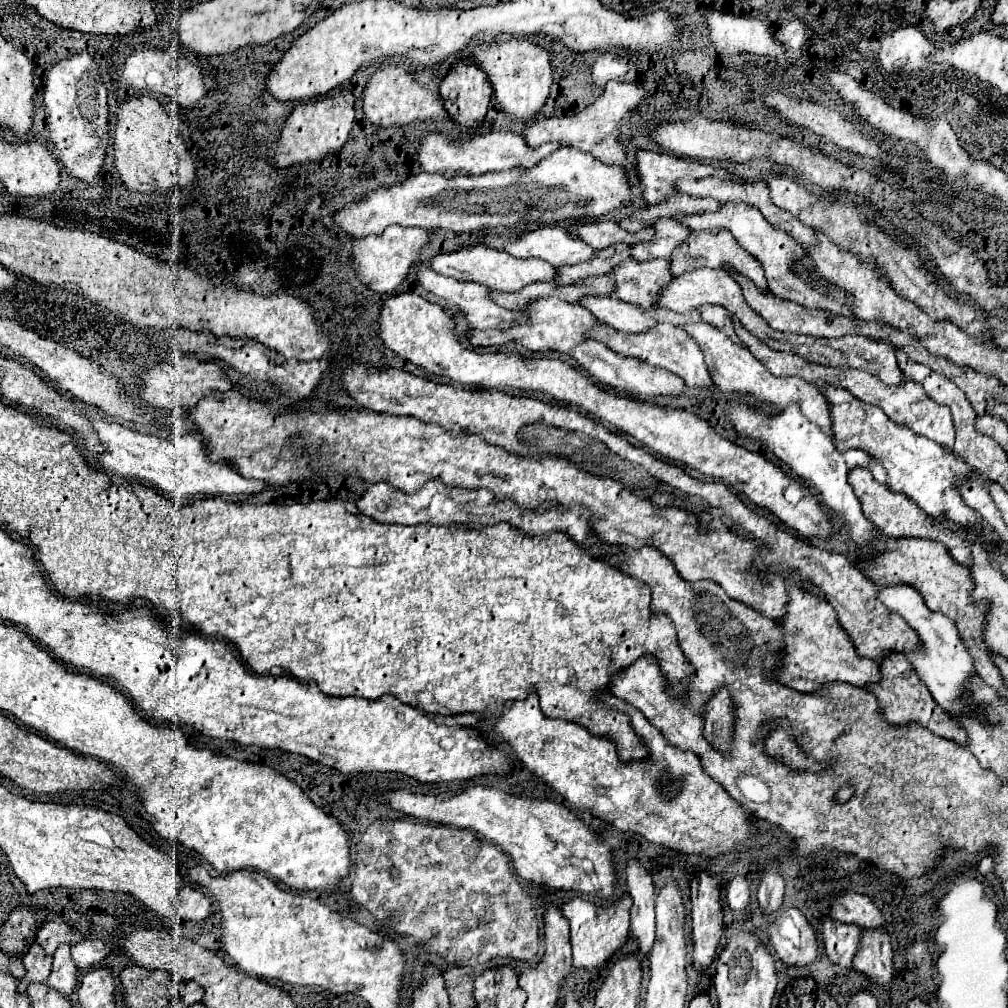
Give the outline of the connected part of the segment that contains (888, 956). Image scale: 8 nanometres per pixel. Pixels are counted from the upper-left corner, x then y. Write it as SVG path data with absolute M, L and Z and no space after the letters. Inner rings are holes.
M880 930L862 932L862 944L854 960L854 970L862 972L868 980L888 992L894 980L890 936L880 934Z

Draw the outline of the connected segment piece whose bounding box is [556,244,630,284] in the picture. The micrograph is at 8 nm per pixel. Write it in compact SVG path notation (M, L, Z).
M612 244L608 248L596 250L590 260L574 264L574 266L566 266L566 268L564 266L556 268L556 272L562 278L560 280L562 284L570 284L570 282L576 282L576 280L582 280L582 278L588 278L588 276L608 274L608 270L612 270L612 266L624 262L626 258L630 258L630 246Z

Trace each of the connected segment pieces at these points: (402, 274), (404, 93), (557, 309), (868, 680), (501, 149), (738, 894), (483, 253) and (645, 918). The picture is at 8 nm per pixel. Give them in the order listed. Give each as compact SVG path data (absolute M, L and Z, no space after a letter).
M390 226L380 236L362 236L352 242L352 266L356 276L362 284L366 284L370 290L378 294L394 294L396 288L402 284L402 280L408 276L408 270L418 260L422 246L428 244L428 232L420 228L400 228Z
M398 64L382 66L368 78L364 94L362 94L362 104L364 104L362 106L364 116L372 124L380 124L380 126L404 126L416 120L434 120L436 124L444 120L450 122L440 94L424 88L412 76L412 72L408 72L404 66L398 66Z
M540 298L532 304L528 304L528 308L524 310L524 314L528 316L528 322L526 324L516 324L512 328L492 328L492 330L468 330L466 332L466 338L468 342L474 346L474 348L480 348L480 346L490 346L490 344L510 344L510 342L518 342L522 344L524 348L532 350L532 352L556 352L556 354L566 354L572 350L572 346L576 346L580 340L586 340L586 330L590 330L592 326L596 324L602 324L598 322L596 318L592 318L592 314L588 314L588 310L584 310L582 306L578 304L568 304L560 298Z
M786 582L786 586L790 602L780 630L784 632L784 642L788 642L788 658L784 658L784 674L776 674L776 678L798 692L816 692L820 686L830 682L846 682L858 688L868 688L880 682L880 664L856 654L856 648L840 626L834 608L826 600L808 598L808 594L804 594L804 590L796 590L792 582Z
M432 132L428 134L420 148L418 148L418 162L422 166L422 170L426 172L438 172L446 178L452 178L456 174L484 174L484 172L500 172L500 170L508 170L508 168L516 168L516 166L534 166L536 162L540 162L544 156L548 156L550 152L558 150L560 146L552 146L552 142L548 146L540 146L536 150L524 146L524 140L520 134L514 132L488 132L488 134L474 134L470 138L464 140L454 140L448 134L442 132Z
M736 876L728 882L728 894L726 894L728 906L734 914L744 914L750 904L750 890L744 876Z
M482 244L464 246L458 250L450 250L450 252L440 252L430 258L430 268L438 274L452 276L460 282L480 282L488 286L490 290L500 290L500 292L518 292L526 284L532 284L532 282L556 282L552 264L540 258L526 258L526 260L512 258L508 252L492 250Z
M636 860L628 862L626 886L632 898L630 910L630 936L638 942L640 954L648 956L654 946L656 934L656 912L654 912L654 882L652 874L646 872Z

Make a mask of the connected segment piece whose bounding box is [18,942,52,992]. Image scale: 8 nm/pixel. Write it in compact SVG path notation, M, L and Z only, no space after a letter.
M34 942L28 954L24 956L24 966L26 966L26 976L20 980L18 992L24 992L30 982L46 982L52 968L52 956L48 956L44 948L38 942Z

